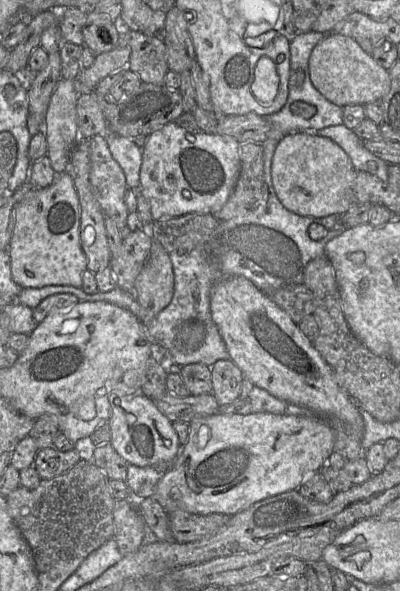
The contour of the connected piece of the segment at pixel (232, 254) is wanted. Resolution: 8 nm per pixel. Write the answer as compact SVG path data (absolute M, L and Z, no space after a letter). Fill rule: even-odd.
M268 138L261 145L264 161L264 182L262 197L257 202L257 208L248 210L245 214L228 221L219 221L214 237L204 245L203 249L195 249L189 253L169 254L174 273L174 293L171 302L152 320L148 319L137 300L119 287L109 292L86 294L81 288L73 286L44 286L42 288L24 288L17 297L17 302L31 309L36 308L45 298L61 293L71 293L79 301L104 301L133 313L147 328L154 343L166 351L166 359L180 367L201 363L211 367L218 360L230 360L218 328L210 313L210 294L212 288L227 277L242 276L251 281L265 294L288 286L303 284L303 273L306 265L320 257L325 257L325 245L331 239L340 235L344 230L339 223L338 215L322 218L299 216L287 210L279 201L272 184L271 167L275 149L280 140ZM316 222L328 229L324 238L314 241L309 237L308 227ZM187 321L199 321L205 326L205 338L196 350L186 350L177 341L178 327Z

